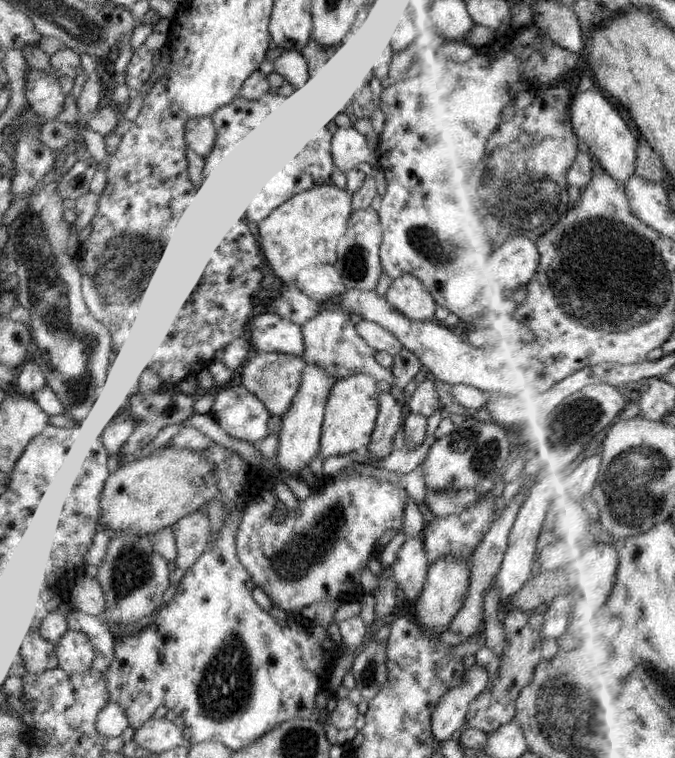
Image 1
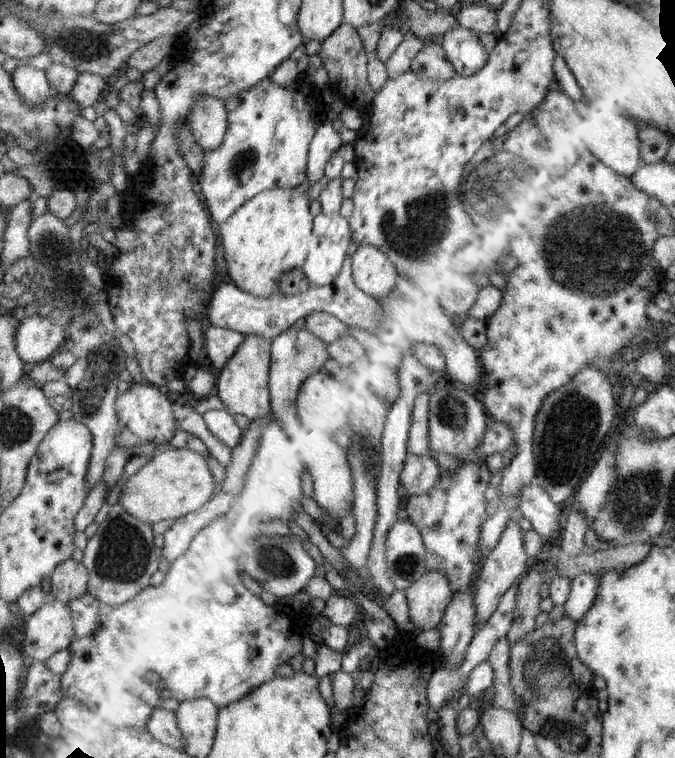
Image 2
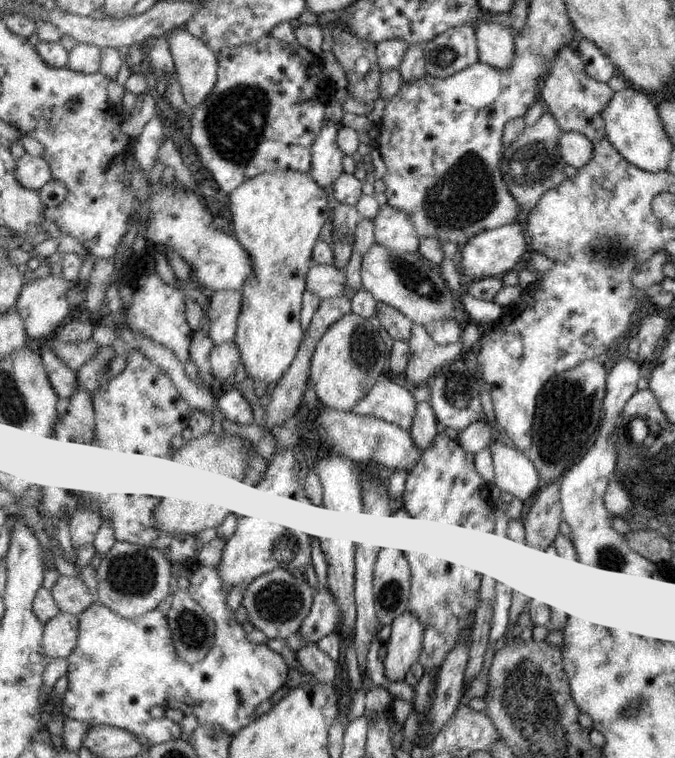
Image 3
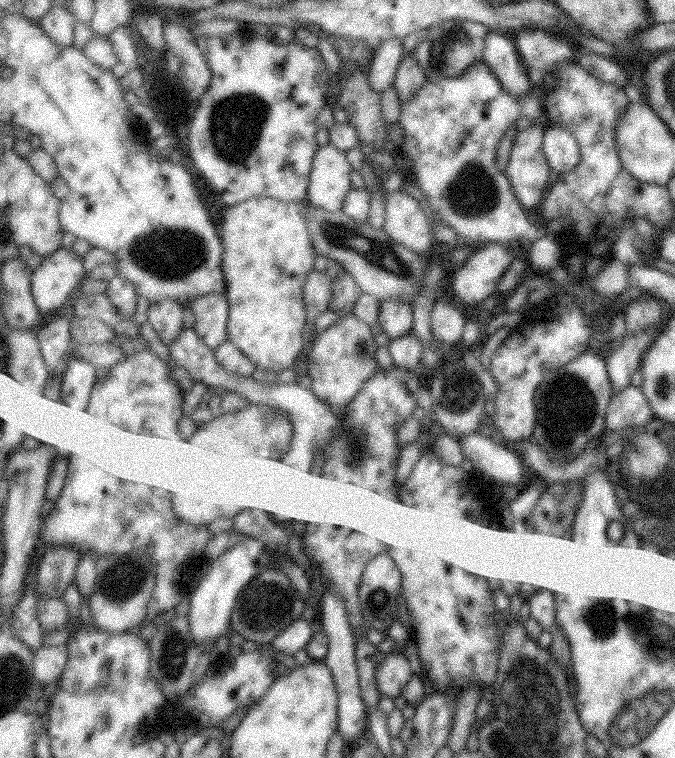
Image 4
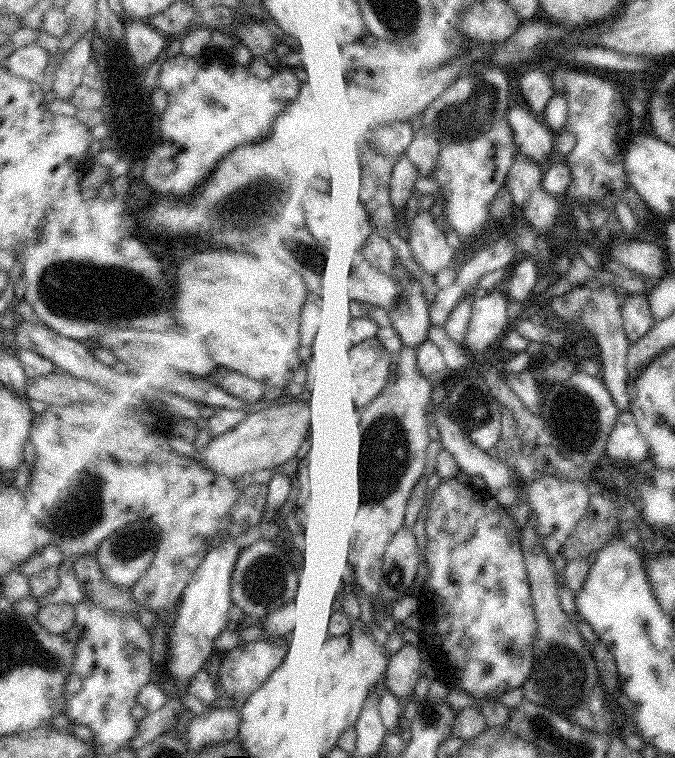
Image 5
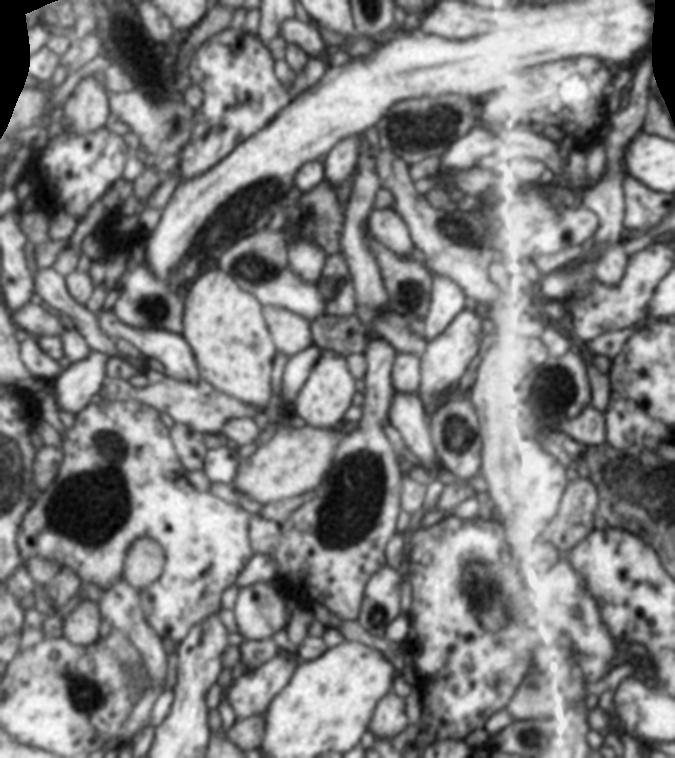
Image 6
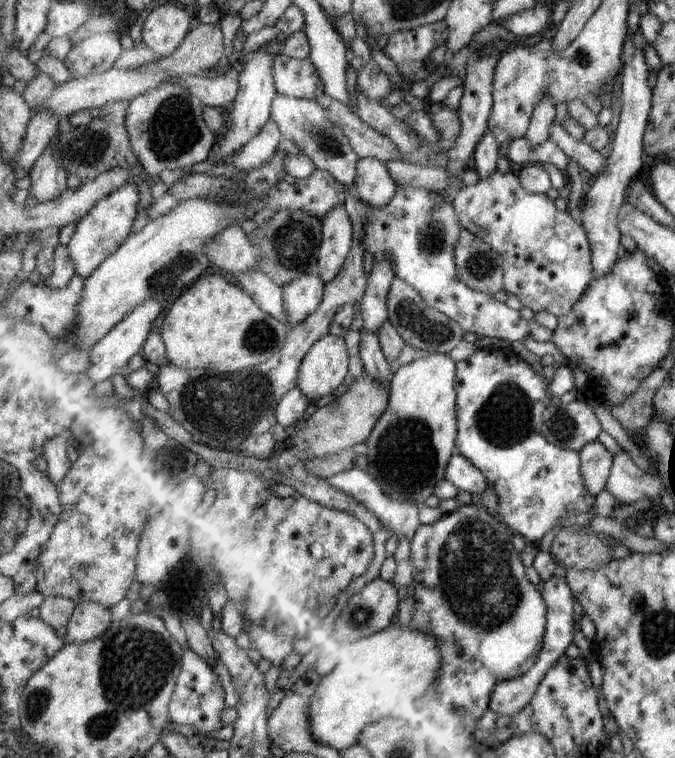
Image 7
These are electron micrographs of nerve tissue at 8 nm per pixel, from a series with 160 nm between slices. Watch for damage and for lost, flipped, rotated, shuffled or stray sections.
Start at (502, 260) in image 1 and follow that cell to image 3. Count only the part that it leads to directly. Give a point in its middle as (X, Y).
(494, 252)

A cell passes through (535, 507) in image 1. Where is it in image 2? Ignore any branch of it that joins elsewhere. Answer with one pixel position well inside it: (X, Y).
(507, 563)

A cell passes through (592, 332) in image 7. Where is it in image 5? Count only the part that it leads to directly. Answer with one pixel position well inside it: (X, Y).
(668, 296)

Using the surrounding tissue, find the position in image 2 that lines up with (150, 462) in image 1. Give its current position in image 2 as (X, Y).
(141, 461)

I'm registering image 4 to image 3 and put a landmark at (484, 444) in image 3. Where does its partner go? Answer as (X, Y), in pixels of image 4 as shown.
(483, 445)

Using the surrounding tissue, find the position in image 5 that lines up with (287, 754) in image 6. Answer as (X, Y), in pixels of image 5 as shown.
(282, 744)

